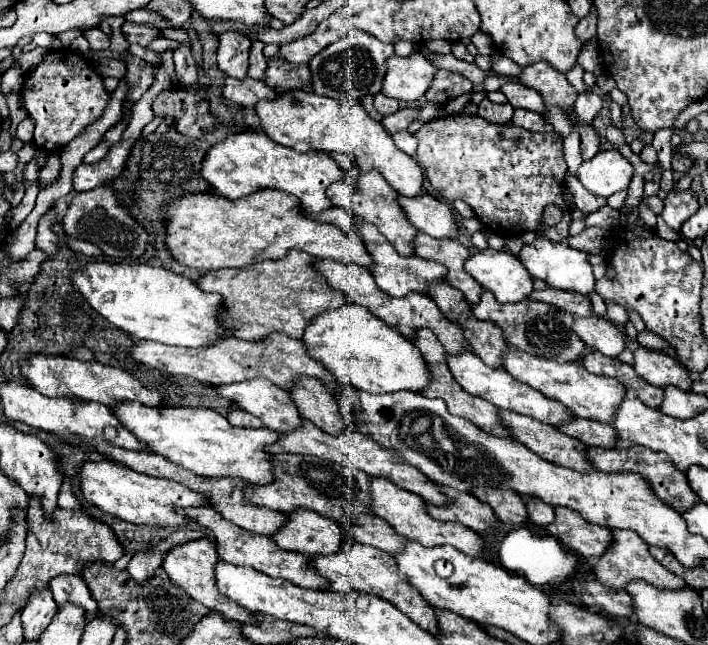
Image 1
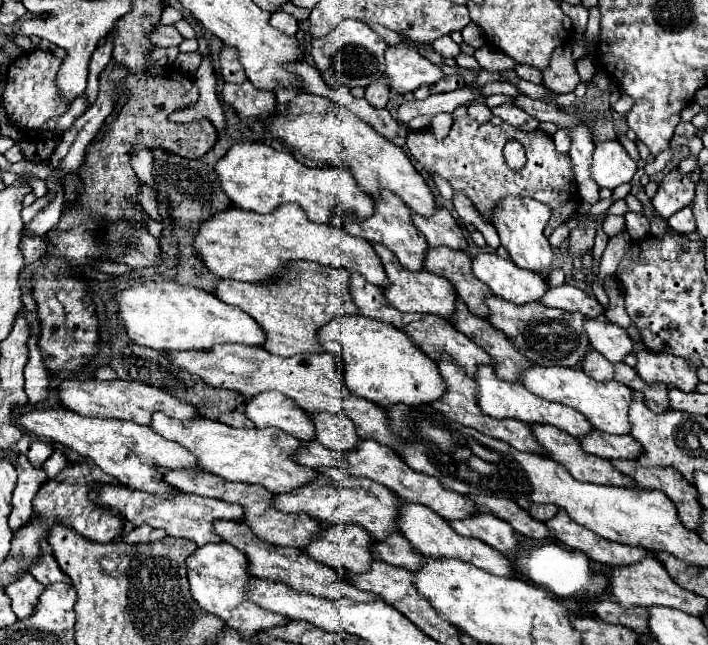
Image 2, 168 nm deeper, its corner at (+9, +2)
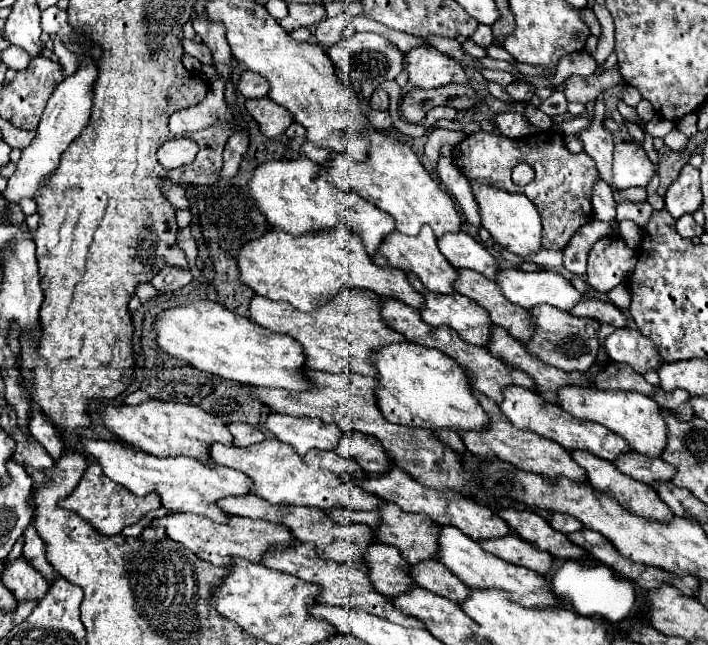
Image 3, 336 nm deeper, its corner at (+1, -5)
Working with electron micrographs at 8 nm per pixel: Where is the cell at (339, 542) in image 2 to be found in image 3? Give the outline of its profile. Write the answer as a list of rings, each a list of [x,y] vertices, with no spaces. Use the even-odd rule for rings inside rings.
[[[370,543],[362,555],[368,569],[368,579],[374,589],[384,597],[394,597],[408,591],[414,581],[408,575],[410,565],[400,557],[396,547],[386,543]]]

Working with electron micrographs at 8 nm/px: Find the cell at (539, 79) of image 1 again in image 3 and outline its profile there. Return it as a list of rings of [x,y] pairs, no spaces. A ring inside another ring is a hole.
[[[614,65],[610,71],[604,71],[600,77],[590,75],[590,77],[582,77],[582,75],[570,75],[564,83],[564,95],[568,101],[578,101],[578,103],[588,103],[592,99],[596,99],[602,91],[620,85],[622,77],[620,77],[620,69],[618,65]]]

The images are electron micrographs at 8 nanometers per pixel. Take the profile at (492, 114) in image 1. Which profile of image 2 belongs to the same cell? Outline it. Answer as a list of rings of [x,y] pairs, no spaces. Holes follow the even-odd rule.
[[[474,102],[468,106],[468,116],[478,122],[488,122],[492,118],[492,112],[484,102]]]

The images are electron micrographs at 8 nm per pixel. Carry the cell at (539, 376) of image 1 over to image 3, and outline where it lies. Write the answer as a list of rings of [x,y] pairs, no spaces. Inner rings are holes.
[[[564,385],[556,389],[558,405],[568,411],[576,419],[594,421],[604,427],[608,427],[612,433],[620,435],[630,443],[630,449],[660,457],[662,447],[666,445],[666,423],[662,423],[658,415],[658,403],[654,399],[642,395],[642,393],[630,393],[630,391],[602,391],[596,387],[580,387],[580,385]]]

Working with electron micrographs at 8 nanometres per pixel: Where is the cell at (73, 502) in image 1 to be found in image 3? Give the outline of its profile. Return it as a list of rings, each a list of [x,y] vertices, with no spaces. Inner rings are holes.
[[[34,407],[32,413],[34,413],[32,419],[30,419],[30,433],[32,433],[32,437],[40,445],[44,445],[44,449],[48,451],[48,455],[54,461],[60,461],[64,447],[62,447],[62,441],[56,435],[56,427],[52,425],[52,421],[46,417],[46,413],[40,407]]]

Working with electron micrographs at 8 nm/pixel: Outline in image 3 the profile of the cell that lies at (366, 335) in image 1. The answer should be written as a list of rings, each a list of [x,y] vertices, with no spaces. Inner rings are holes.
[[[390,343],[380,347],[378,351],[372,351],[370,363],[378,371],[378,387],[376,387],[376,399],[378,399],[378,409],[386,419],[392,423],[402,423],[410,427],[422,427],[436,431],[440,427],[448,427],[454,431],[466,431],[466,429],[478,429],[486,427],[486,413],[482,407],[478,407],[478,401],[474,395],[470,395],[472,387],[470,381],[466,379],[466,371],[458,367],[452,359],[448,359],[442,351],[422,347],[418,343]]]

